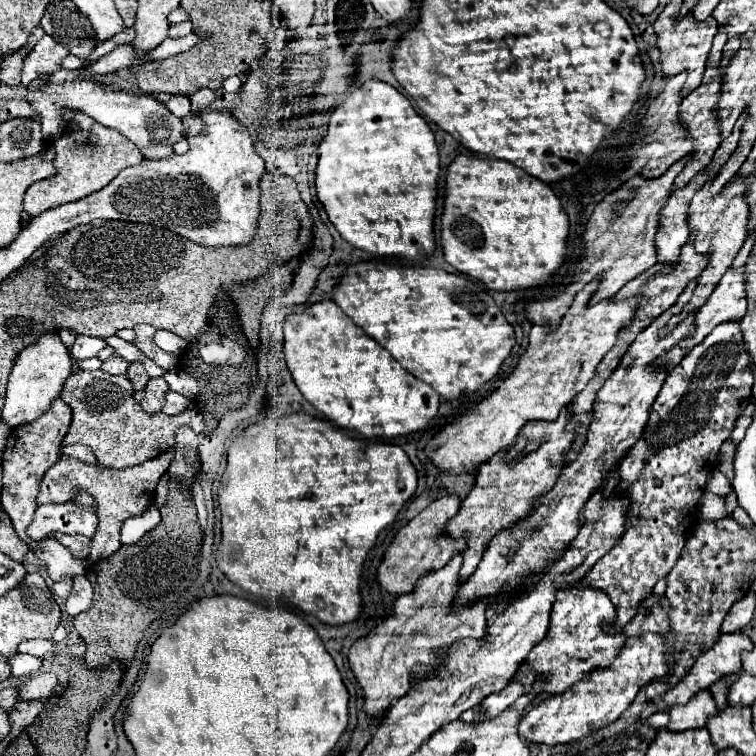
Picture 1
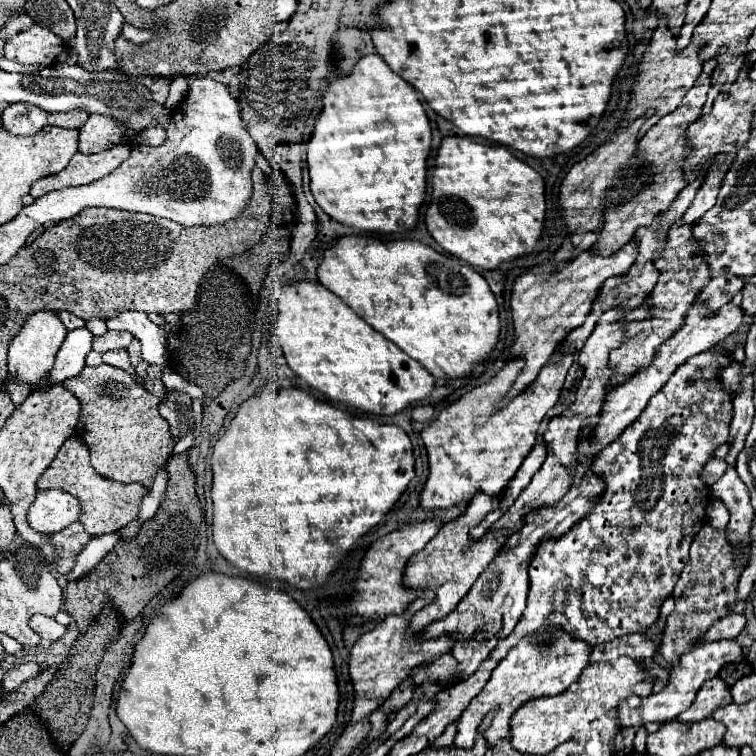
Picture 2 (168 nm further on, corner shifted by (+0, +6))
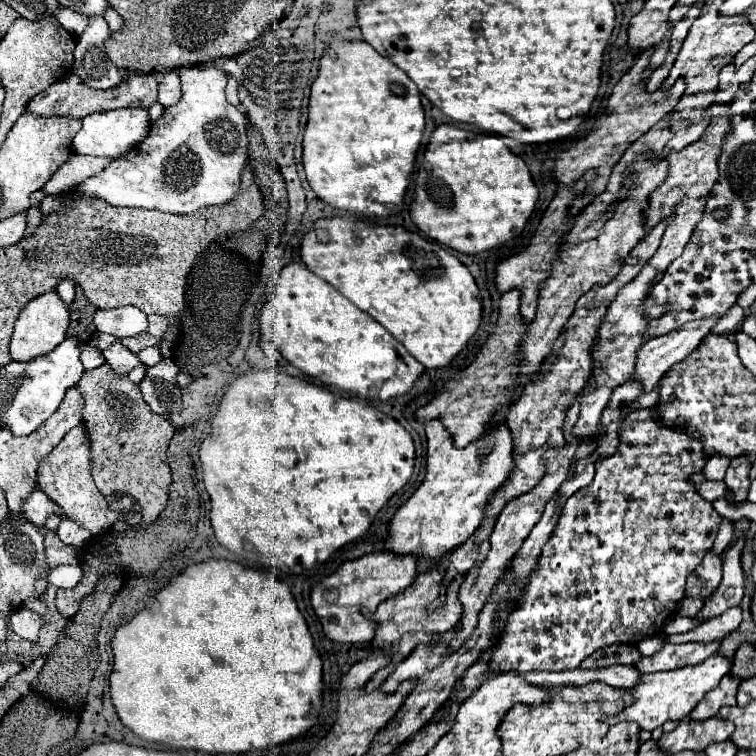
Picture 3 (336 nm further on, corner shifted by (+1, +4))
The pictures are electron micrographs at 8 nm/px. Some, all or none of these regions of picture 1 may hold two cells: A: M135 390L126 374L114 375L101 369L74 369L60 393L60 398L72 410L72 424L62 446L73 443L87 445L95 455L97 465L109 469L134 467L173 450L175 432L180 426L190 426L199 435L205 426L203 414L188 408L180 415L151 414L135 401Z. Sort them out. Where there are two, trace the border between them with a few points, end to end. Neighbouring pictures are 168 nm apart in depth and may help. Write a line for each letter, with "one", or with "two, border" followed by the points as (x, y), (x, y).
A: one

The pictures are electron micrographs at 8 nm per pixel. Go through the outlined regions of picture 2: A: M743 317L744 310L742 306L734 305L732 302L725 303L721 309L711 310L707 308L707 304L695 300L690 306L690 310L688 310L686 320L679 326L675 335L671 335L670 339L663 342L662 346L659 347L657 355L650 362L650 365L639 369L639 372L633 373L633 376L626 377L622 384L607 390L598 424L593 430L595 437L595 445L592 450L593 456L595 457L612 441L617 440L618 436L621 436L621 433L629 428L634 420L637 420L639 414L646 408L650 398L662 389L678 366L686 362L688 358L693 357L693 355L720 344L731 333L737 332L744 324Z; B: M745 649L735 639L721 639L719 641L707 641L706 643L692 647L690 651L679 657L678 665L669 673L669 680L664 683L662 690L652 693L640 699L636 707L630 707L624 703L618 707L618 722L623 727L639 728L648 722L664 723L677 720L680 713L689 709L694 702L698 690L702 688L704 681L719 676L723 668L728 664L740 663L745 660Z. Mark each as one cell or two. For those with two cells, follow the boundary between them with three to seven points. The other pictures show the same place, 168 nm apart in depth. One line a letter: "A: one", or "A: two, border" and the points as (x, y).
A: one
B: one

